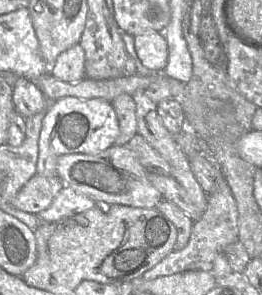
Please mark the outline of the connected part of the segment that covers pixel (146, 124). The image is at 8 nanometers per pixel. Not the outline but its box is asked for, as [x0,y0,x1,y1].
[132,91,208,211]

